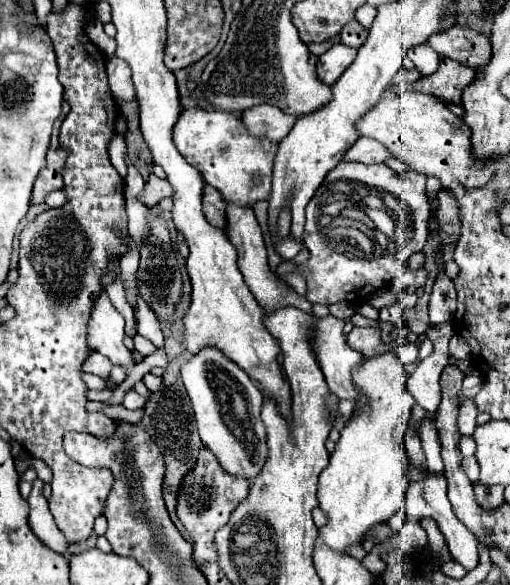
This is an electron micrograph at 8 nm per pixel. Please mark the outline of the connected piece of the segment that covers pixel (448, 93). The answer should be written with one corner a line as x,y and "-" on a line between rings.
440,58
440,66
434,74
422,76
412,84
400,84
396,86
396,92
400,94
406,90
414,90
414,92
424,92
424,94
442,98
446,102
460,104
462,90
470,86
470,82
474,82
474,76
478,76
478,70
462,66
450,58

